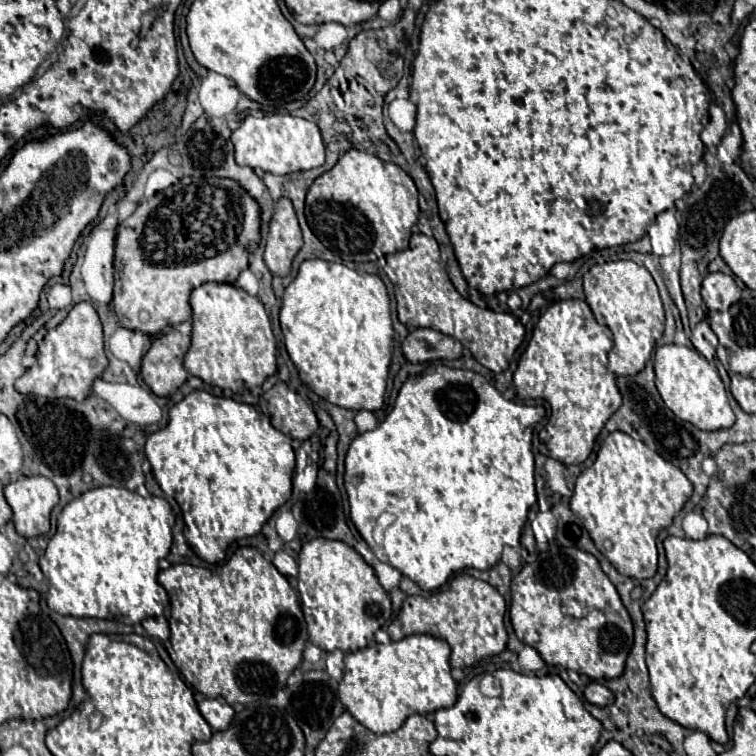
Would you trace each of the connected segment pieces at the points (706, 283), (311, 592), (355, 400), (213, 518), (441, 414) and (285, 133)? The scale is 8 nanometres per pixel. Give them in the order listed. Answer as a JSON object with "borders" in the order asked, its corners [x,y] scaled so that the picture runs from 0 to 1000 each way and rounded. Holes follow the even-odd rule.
{"borders":[[[[938,361],[930,369],[927,390],[938,411],[951,411],[951,409],[962,411],[964,403],[980,396],[980,382],[970,372],[970,366],[959,361]]],[[[414,713],[401,721],[396,731],[396,787],[398,787],[398,800],[406,821],[406,835],[409,835],[409,848],[417,851],[422,858],[438,864],[443,858],[451,861],[472,861],[485,856],[493,848],[496,835],[501,835],[509,824],[517,819],[517,792],[512,782],[501,774],[501,766],[493,755],[493,750],[459,718],[454,716],[433,716],[433,713]]],[[[411,343],[398,348],[393,366],[374,388],[372,403],[372,438],[377,459],[390,480],[398,504],[411,512],[414,520],[433,528],[435,533],[464,541],[464,544],[499,544],[507,536],[512,493],[517,480],[520,456],[520,427],[515,390],[509,374],[499,364],[472,361],[451,348]]],[[[255,517],[224,541],[221,565],[194,578],[192,602],[202,618],[210,644],[218,655],[229,655],[242,676],[245,716],[258,734],[274,745],[292,745],[308,716],[340,708],[364,673],[385,657],[390,599],[382,578],[366,570],[356,552],[335,536],[284,525],[274,517]]],[[[578,483],[570,493],[541,499],[528,515],[512,554],[499,567],[478,573],[464,583],[456,607],[456,647],[464,668],[464,689],[501,739],[528,753],[560,782],[581,779],[610,753],[644,755],[655,750],[671,721],[687,724],[697,679],[710,665],[702,578],[718,552],[718,538],[665,528],[628,491]],[[496,697],[503,697],[505,704],[515,697],[507,721],[500,721]]],[[[351,152],[351,155],[324,155],[313,173],[308,173],[306,187],[311,192],[311,213],[332,224],[348,224],[361,231],[380,231],[390,226],[403,226],[425,221],[430,216],[430,192],[422,168],[414,160],[385,155],[385,152]]]]}

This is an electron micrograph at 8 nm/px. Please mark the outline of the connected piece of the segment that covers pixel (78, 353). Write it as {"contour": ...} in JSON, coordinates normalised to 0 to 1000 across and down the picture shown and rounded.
{"contour":[[[115,398],[102,401],[91,417],[67,435],[52,456],[49,480],[22,501],[20,515],[30,522],[52,522],[65,528],[91,525],[99,530],[112,530],[120,522],[123,504],[142,488],[142,470],[136,464],[136,438],[126,406]]]}

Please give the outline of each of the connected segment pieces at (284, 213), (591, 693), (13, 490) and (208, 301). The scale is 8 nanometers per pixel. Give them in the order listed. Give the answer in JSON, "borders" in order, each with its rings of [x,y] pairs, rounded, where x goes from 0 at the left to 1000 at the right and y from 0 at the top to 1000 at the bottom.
{"borders":[[[[372,263],[364,271],[361,290],[356,295],[351,348],[361,364],[382,364],[385,345],[401,327],[401,311],[382,263]]],[[[782,901],[782,903],[774,909],[774,925],[776,925],[779,930],[784,930],[784,933],[792,933],[792,935],[808,933],[808,930],[813,927],[811,917],[808,917],[800,906],[795,906],[795,903],[790,903],[790,901]]],[[[30,628],[7,644],[7,660],[17,673],[17,692],[25,708],[38,713],[67,700],[65,684],[78,665],[78,652],[67,634]]],[[[269,374],[253,388],[253,409],[255,409],[253,459],[242,475],[242,485],[253,496],[269,501],[271,507],[287,509],[292,515],[306,515],[306,517],[316,517],[319,512],[327,512],[327,515],[343,512],[353,499],[364,496],[366,454],[364,454],[364,443],[358,438],[358,427],[351,414],[351,406],[340,393],[303,374]]]]}

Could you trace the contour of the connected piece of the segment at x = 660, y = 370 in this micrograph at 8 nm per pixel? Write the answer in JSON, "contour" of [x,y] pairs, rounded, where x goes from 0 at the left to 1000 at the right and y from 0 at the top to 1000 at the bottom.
{"contour":[[[874,456],[866,464],[866,507],[880,530],[880,536],[903,557],[919,562],[930,570],[962,567],[972,560],[959,509],[951,499],[951,491],[930,470],[914,459],[898,456]]]}

